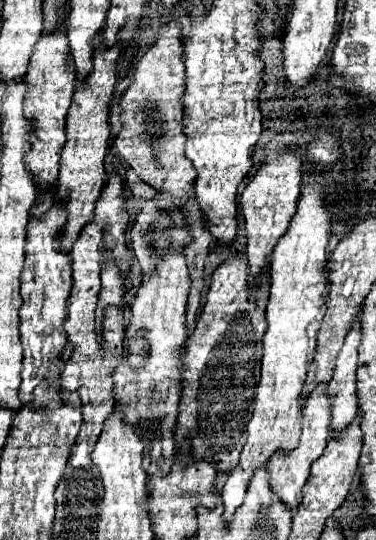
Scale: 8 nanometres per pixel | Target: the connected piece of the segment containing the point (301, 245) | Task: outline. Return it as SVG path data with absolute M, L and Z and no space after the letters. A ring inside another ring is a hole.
M304 176L308 184L302 188L298 210L290 222L288 234L284 234L274 252L270 264L270 300L266 306L268 330L264 336L262 378L254 398L254 412L248 422L248 440L240 454L238 466L230 472L222 486L224 522L228 524L244 502L244 494L254 472L272 458L276 452L290 452L298 446L298 434L302 428L300 394L308 374L308 366L314 358L316 336L324 318L326 300L326 248L330 236L330 214L324 208L320 180L322 176Z

